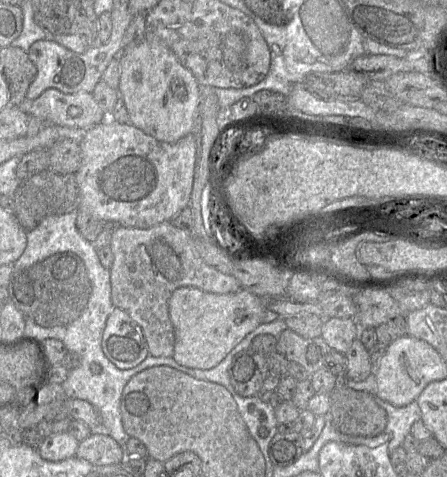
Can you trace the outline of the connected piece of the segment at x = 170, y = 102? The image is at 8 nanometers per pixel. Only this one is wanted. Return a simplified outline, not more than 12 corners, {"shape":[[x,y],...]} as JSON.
{"shape":[[166,45],[125,50],[118,93],[133,126],[193,132],[201,85]]}

